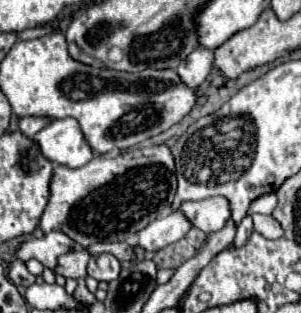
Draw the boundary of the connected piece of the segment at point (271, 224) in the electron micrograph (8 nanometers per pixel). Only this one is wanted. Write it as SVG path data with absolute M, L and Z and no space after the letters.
M255 215L253 225L255 225L255 231L259 231L267 239L277 239L283 235L281 225L271 215Z

